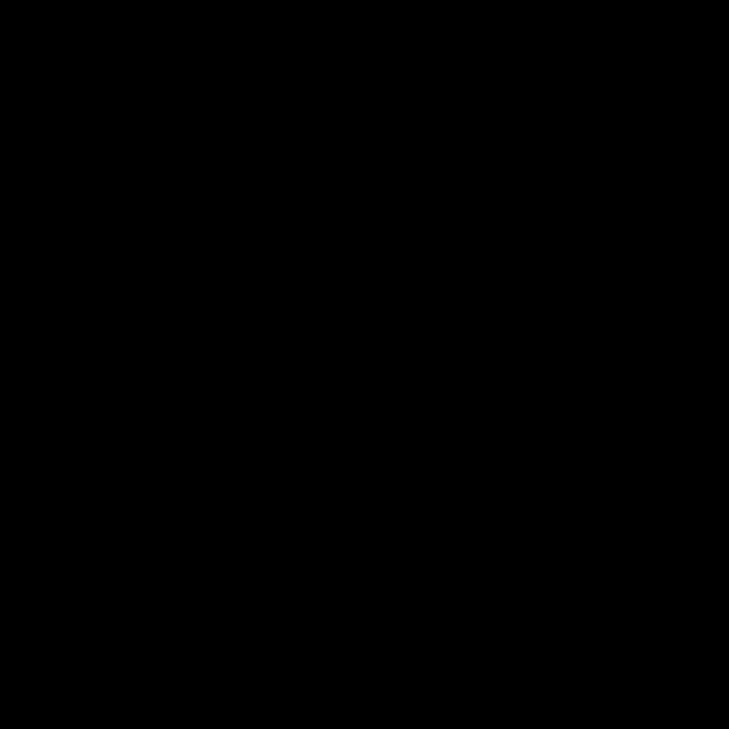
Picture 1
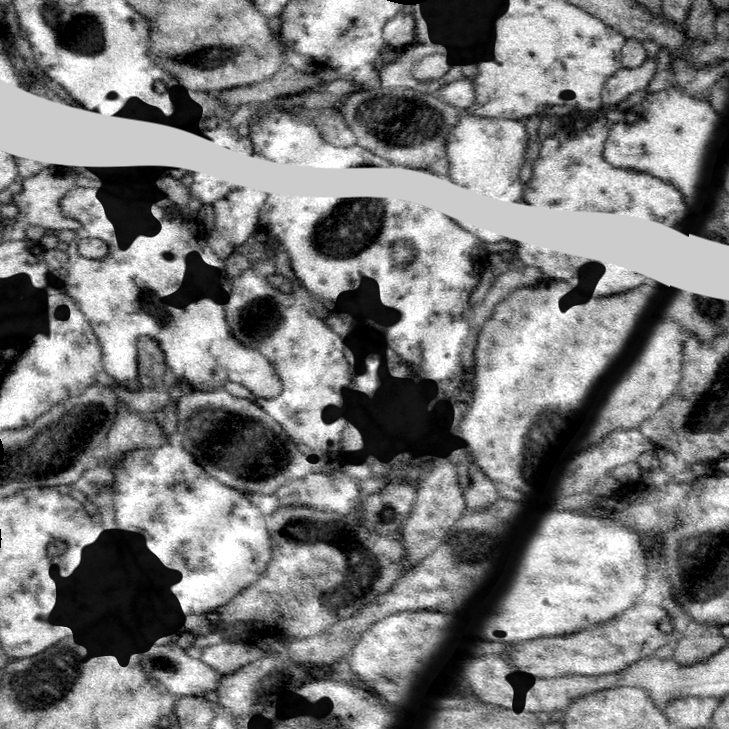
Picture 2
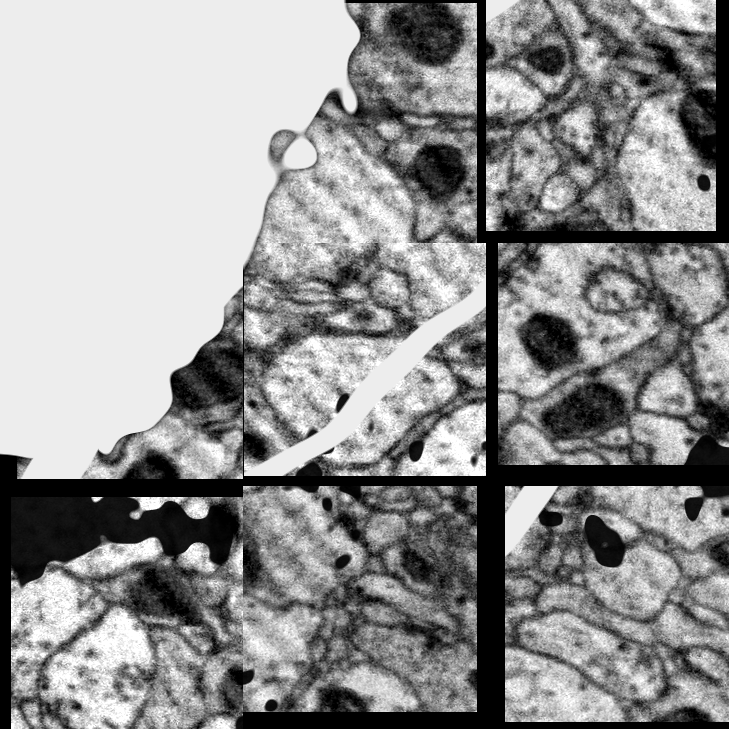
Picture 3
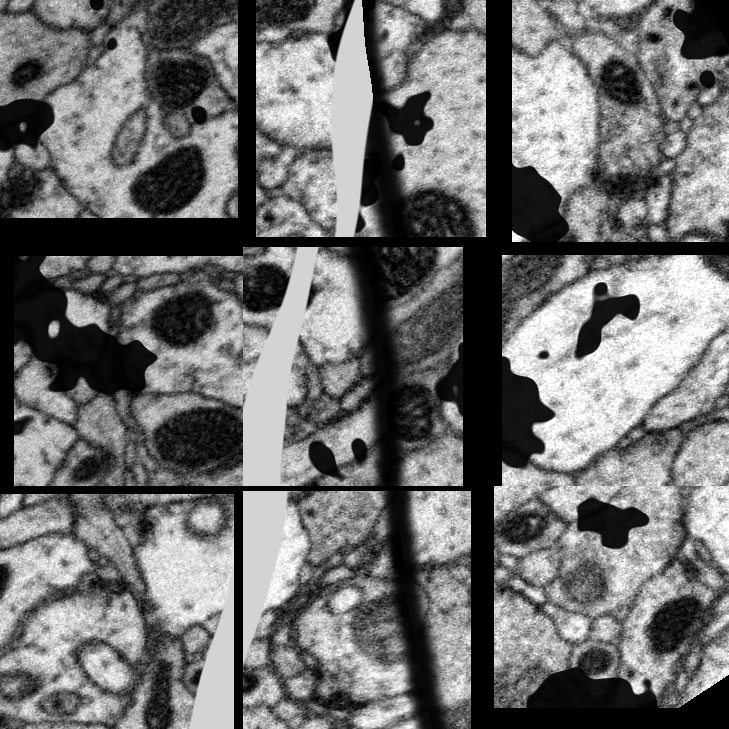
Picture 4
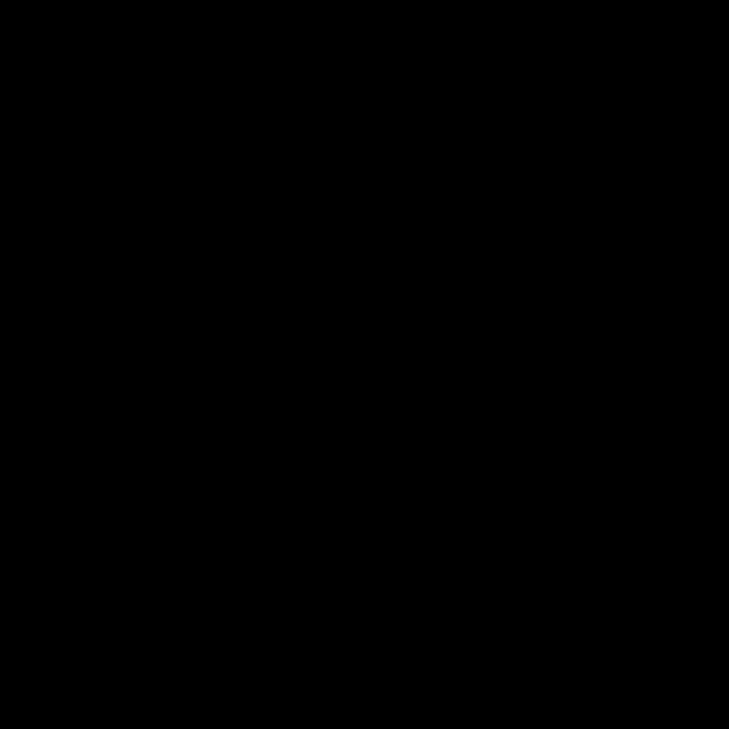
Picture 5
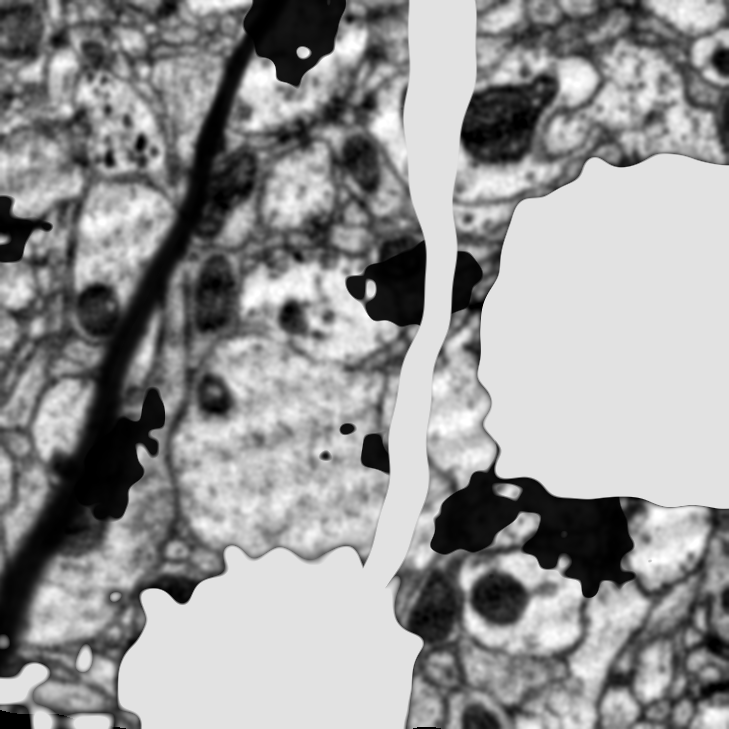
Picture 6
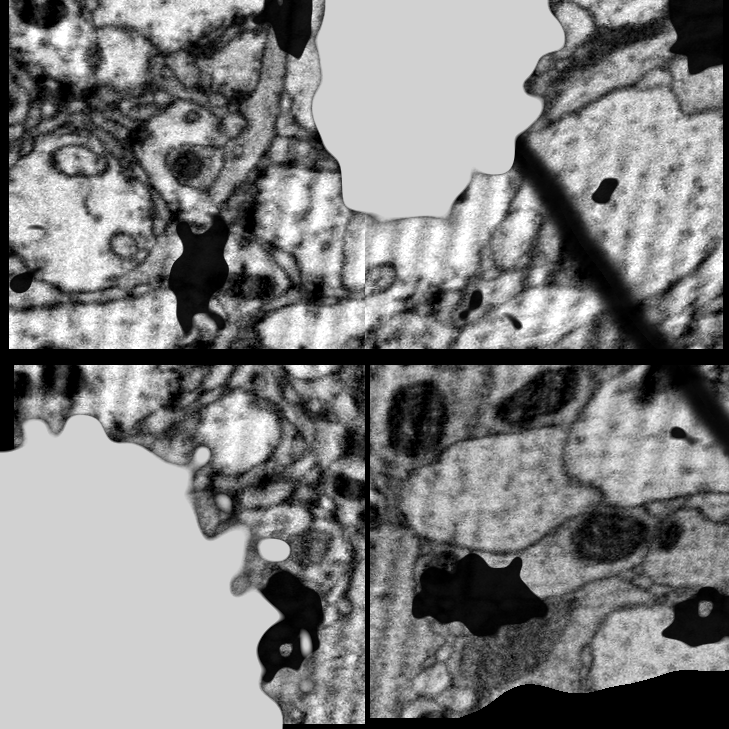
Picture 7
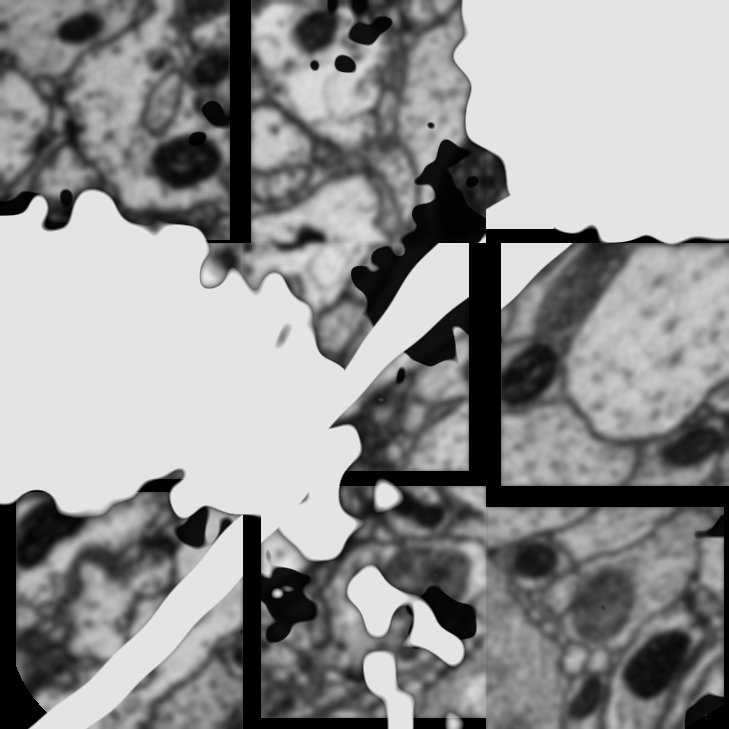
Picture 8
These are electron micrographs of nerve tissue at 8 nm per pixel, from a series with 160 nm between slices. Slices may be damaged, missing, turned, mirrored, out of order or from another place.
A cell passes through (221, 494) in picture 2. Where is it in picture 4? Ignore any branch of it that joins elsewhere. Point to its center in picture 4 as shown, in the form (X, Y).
(209, 517)

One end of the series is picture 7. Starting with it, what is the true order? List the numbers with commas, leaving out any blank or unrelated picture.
7, 8, 4, 2, 3, 6

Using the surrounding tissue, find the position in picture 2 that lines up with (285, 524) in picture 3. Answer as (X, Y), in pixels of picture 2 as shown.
(99, 728)

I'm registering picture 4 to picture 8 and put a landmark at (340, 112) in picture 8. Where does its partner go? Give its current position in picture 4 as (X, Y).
(324, 144)

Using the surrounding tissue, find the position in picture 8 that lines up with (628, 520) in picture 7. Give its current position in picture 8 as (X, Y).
(678, 437)

